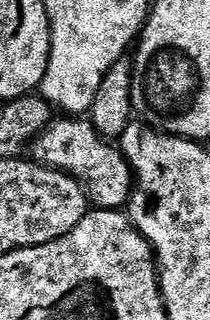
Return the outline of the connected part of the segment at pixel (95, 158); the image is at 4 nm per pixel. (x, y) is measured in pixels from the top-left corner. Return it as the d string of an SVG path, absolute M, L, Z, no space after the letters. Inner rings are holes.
M57 118L37 135L31 145L32 159L46 168L66 172L81 183L85 199L97 210L121 210L133 194L133 170L125 161L120 147L93 129L88 118ZM65 119L65 120L61 120Z

